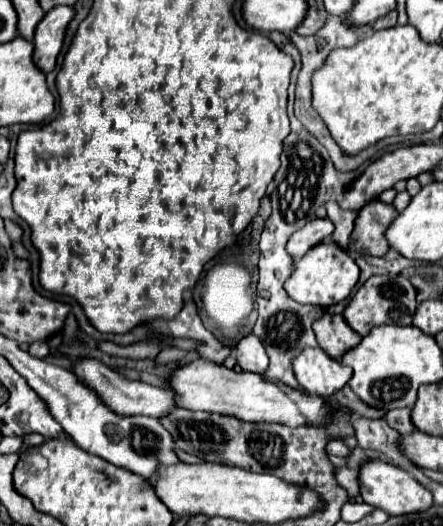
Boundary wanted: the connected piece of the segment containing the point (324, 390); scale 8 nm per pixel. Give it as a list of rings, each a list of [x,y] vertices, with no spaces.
[[[305,348],[291,364],[297,382],[313,396],[331,396],[351,378],[351,370],[321,348]]]

